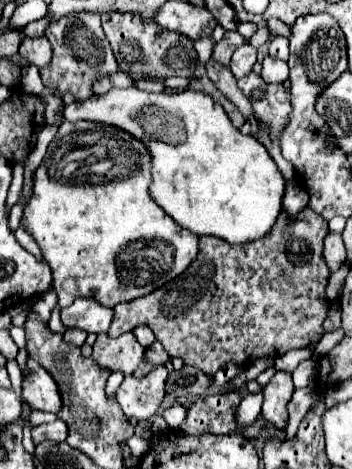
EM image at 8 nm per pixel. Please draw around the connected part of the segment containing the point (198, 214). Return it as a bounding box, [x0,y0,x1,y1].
[64,88,284,244]

